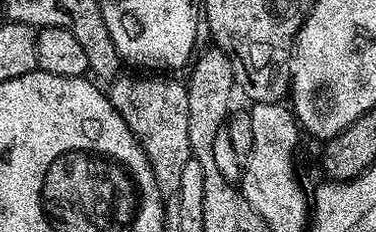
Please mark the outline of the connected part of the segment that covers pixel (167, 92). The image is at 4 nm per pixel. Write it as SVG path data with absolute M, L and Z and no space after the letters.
M121 74L107 88L109 101L133 131L133 137L143 146L155 174L155 182L165 202L166 213L177 211L179 181L183 179L183 166L191 158L188 144L188 90L184 83L168 80L165 74Z

